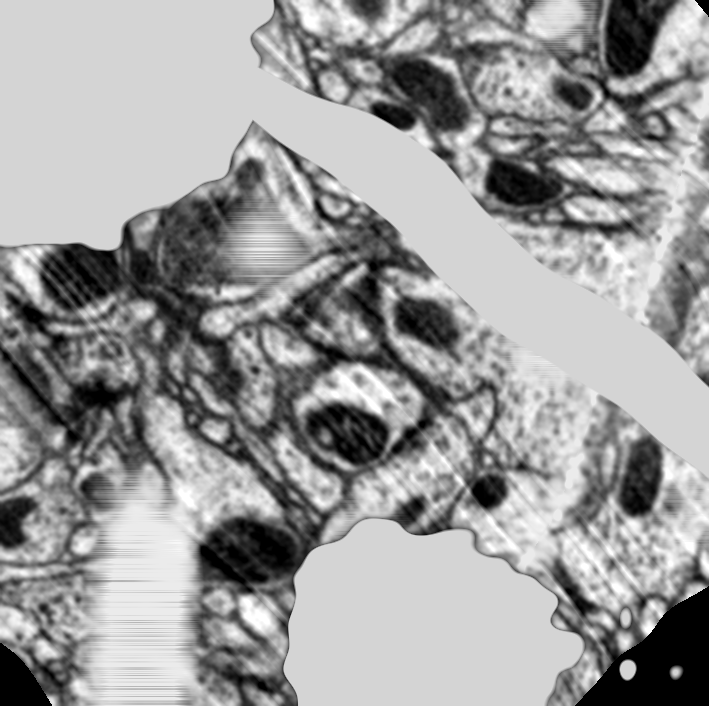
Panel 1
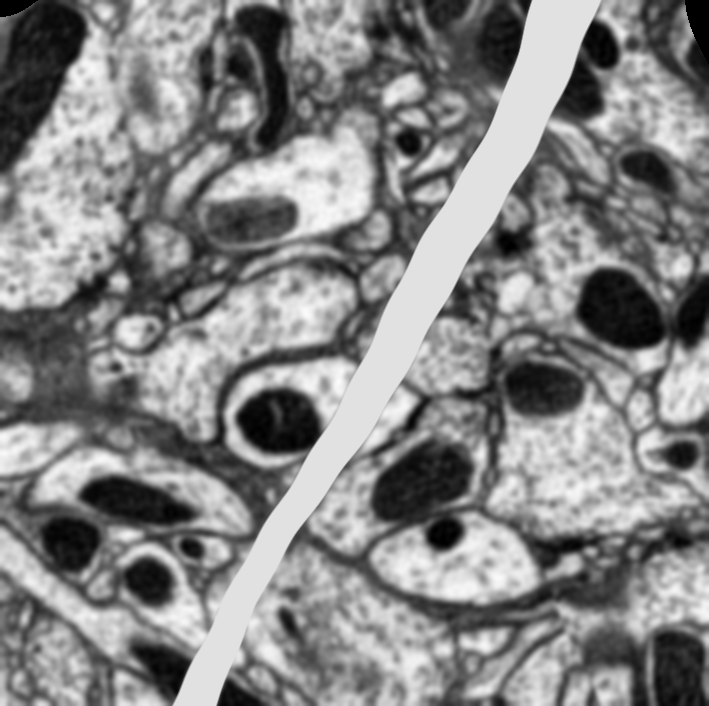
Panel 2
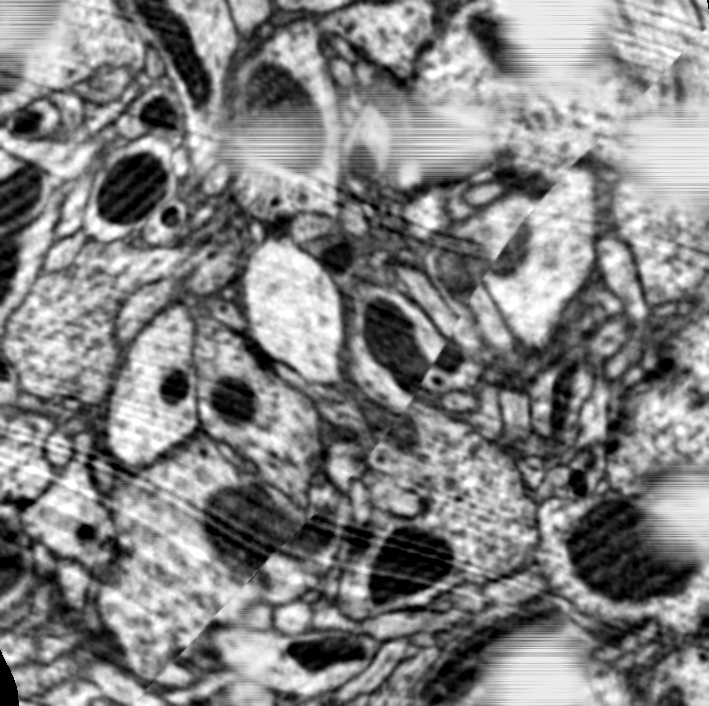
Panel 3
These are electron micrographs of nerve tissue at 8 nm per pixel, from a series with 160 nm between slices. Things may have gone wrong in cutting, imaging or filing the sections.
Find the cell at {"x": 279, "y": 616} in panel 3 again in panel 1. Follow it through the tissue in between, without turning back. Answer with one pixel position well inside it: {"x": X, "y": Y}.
{"x": 585, "y": 210}

